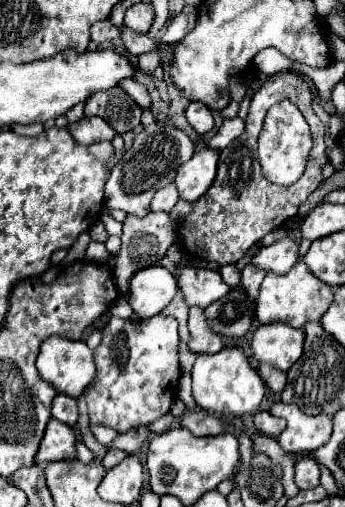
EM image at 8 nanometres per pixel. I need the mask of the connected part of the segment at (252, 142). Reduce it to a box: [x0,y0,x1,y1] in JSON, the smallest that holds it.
[177,71,327,265]

